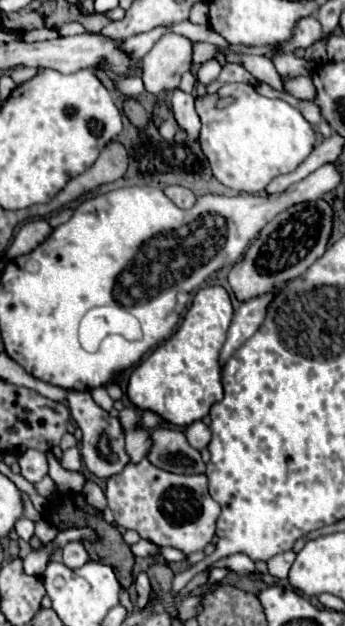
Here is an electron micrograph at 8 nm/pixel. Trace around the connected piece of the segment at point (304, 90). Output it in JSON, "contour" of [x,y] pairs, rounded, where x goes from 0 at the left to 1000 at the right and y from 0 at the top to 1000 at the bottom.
{"contour":[[[870,121],[870,125],[835,128],[835,131],[823,131],[823,141],[852,157],[870,157],[870,160],[904,160],[904,157],[916,157],[916,137],[904,137],[904,128],[893,121]]]}

